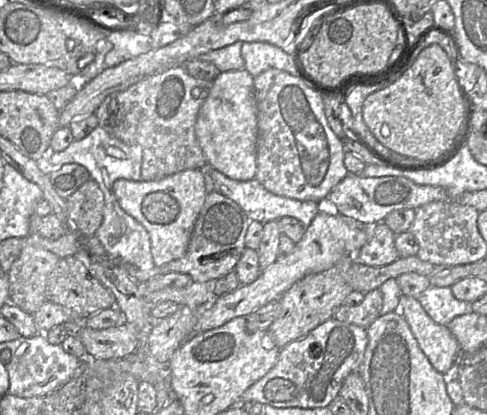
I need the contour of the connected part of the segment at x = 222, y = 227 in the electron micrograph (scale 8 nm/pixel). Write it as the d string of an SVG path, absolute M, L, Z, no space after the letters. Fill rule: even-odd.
M214 190L208 193L205 198L191 234L187 250L181 258L172 260L162 266L155 266L150 270L141 270L134 265L121 261L116 262L119 262L129 277L139 284L145 283L156 275L169 272L188 274L195 282L215 281L235 270L246 248L245 236L251 221L253 220L248 218L237 203Z

